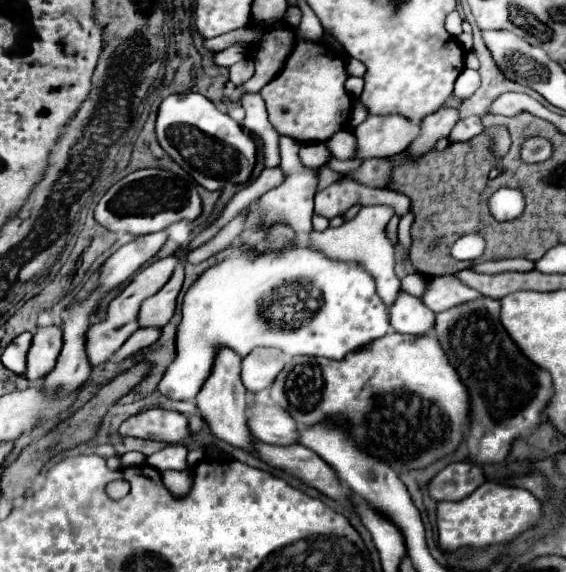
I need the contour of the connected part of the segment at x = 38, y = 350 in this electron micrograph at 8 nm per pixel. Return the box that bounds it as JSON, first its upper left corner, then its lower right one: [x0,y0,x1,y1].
[26,327,62,381]

